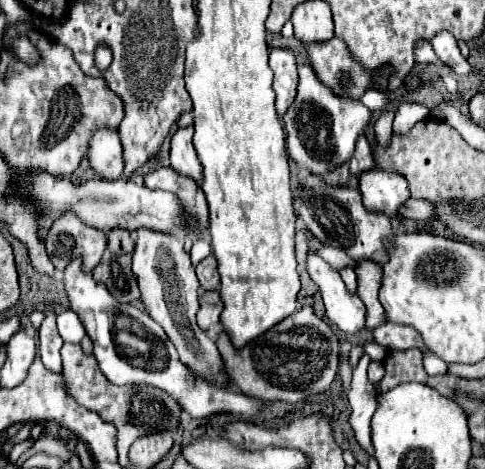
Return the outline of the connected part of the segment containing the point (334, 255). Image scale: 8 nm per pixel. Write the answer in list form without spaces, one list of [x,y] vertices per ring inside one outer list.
[[[329,245],[319,247],[319,249],[317,249],[317,255],[319,255],[321,259],[325,259],[325,261],[335,269],[335,271],[339,271],[339,269],[345,267],[345,265],[349,265],[349,267],[355,265],[355,261],[353,261],[351,257],[347,257],[345,251],[335,249],[335,247],[329,247]]]

